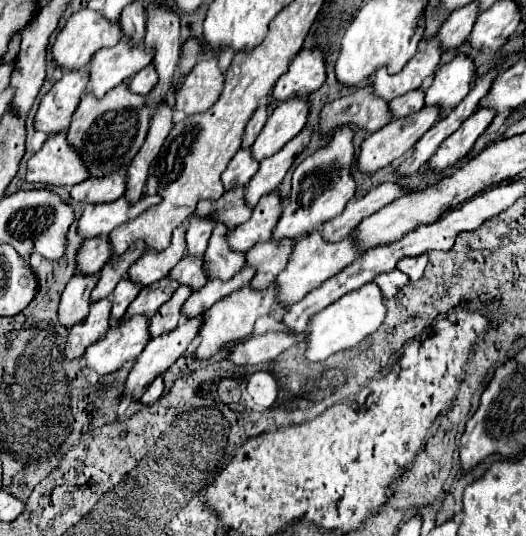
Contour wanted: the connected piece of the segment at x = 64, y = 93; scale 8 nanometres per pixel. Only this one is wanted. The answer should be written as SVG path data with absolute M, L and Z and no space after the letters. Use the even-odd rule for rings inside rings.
M88 68L66 70L64 76L52 86L52 90L42 98L34 118L36 130L54 134L68 128L70 118L86 90L86 84L88 84Z

